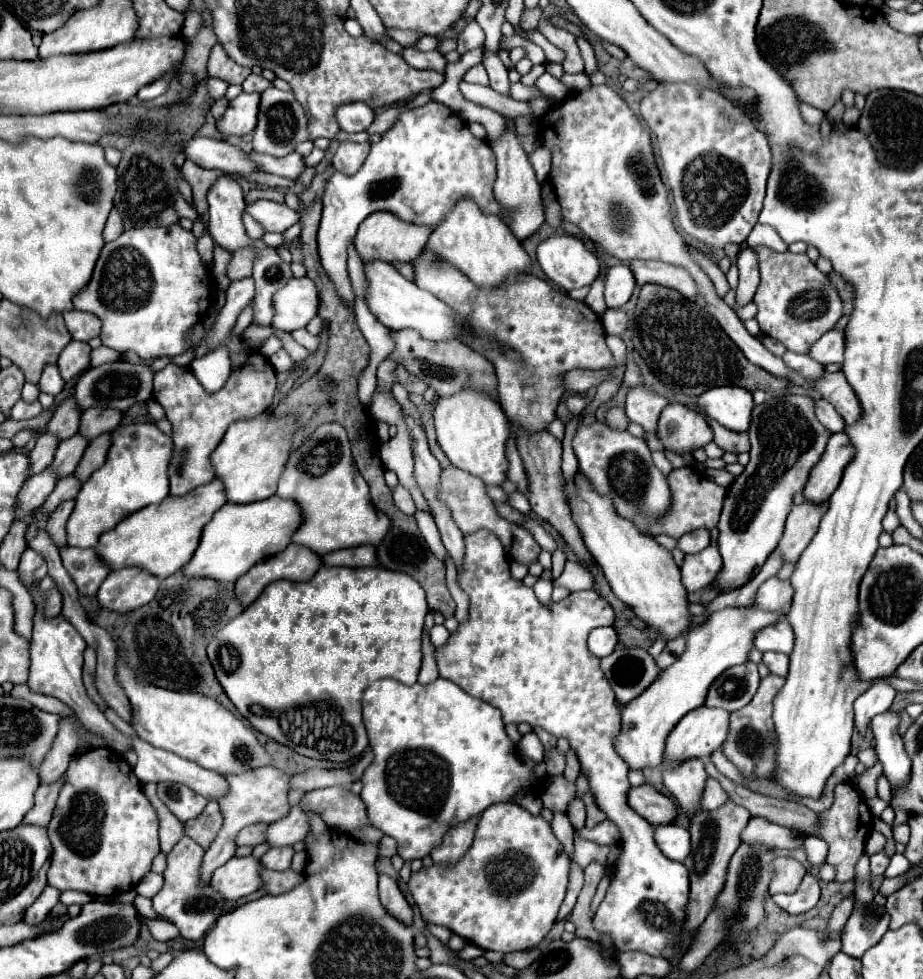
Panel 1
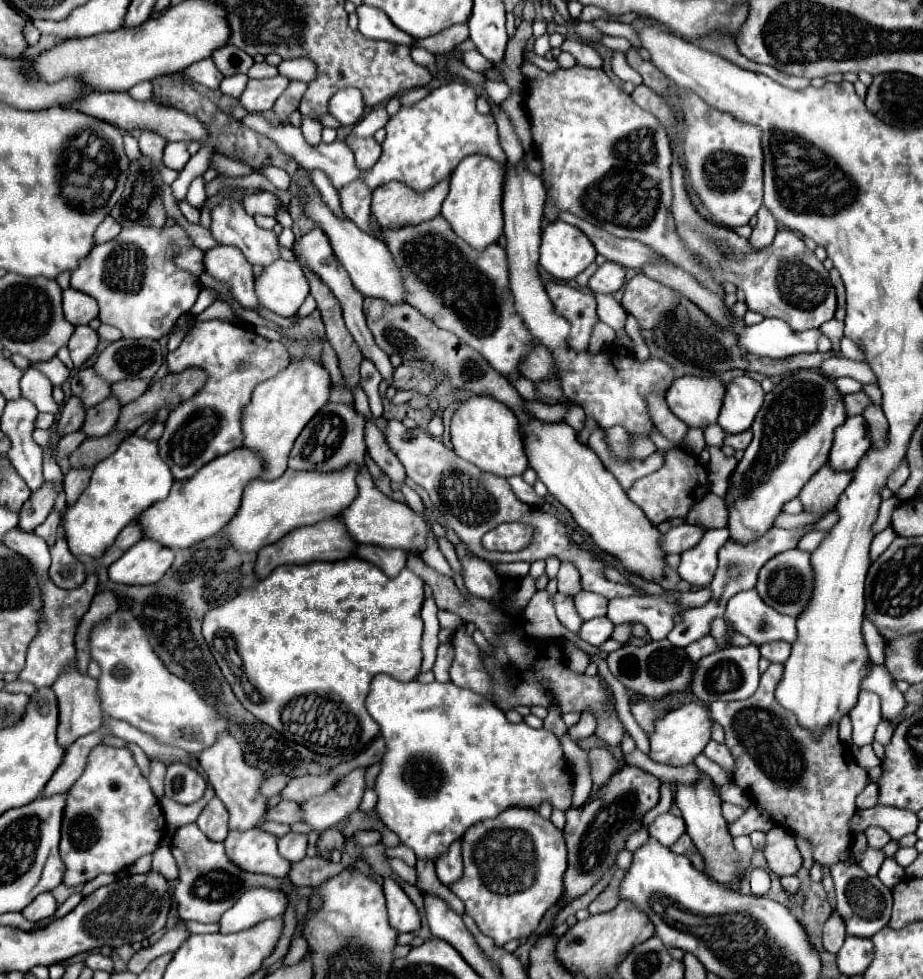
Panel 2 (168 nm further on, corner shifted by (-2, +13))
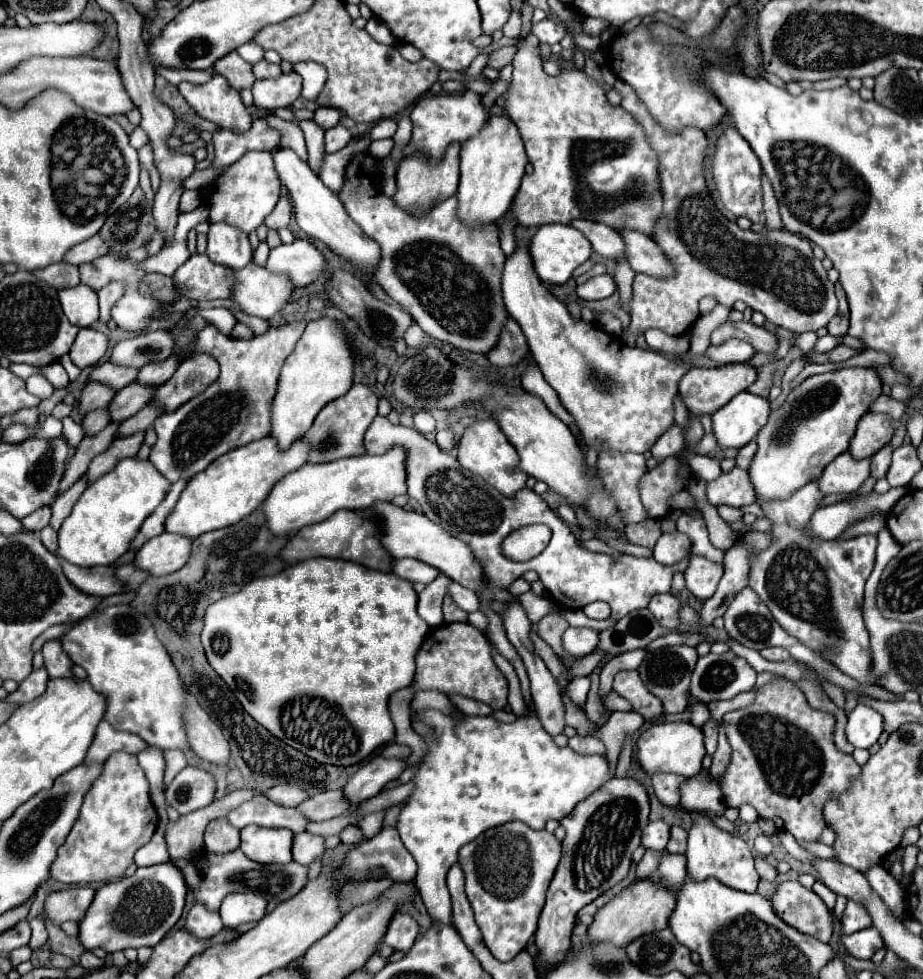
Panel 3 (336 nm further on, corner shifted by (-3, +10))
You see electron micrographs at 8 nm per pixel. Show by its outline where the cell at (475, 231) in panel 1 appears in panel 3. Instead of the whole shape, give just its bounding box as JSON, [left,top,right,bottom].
[457,115,529,225]

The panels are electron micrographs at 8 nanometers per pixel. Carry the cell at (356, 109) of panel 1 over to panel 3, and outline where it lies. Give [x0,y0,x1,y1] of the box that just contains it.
[313,107,343,129]

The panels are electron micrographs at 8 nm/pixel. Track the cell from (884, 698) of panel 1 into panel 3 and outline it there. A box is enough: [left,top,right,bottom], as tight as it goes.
[845,705,883,749]

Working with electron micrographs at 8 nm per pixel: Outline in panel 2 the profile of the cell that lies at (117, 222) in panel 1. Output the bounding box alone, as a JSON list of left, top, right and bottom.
[94,214,120,244]

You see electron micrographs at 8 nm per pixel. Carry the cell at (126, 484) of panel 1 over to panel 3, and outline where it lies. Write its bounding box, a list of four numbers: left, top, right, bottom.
[57,457,171,565]

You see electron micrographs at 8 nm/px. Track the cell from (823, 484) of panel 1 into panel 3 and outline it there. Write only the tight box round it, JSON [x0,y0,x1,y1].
[849,413,895,459]

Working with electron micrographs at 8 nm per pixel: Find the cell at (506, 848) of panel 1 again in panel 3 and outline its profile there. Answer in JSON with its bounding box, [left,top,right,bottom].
[459,821,561,961]

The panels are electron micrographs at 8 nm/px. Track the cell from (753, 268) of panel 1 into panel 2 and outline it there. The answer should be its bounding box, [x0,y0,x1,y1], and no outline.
[748,206,776,250]

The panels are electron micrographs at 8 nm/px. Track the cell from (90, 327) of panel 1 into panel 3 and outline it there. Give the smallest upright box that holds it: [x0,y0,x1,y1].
[59,285,99,327]

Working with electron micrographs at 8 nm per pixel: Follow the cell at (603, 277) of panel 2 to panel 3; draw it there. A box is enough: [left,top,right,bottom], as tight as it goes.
[577,275,615,301]

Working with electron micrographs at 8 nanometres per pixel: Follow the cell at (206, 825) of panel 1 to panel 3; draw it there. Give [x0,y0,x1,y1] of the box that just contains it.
[205,819,239,855]

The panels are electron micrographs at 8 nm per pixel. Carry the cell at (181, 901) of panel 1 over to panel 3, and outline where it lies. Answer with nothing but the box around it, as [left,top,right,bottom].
[195,849,309,911]

